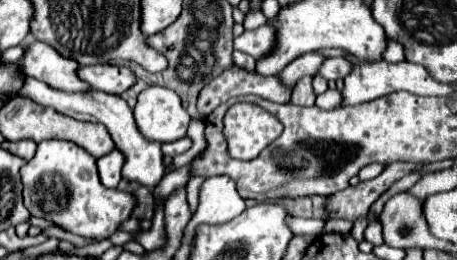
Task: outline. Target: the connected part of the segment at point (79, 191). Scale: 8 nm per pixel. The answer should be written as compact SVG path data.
M45 140L37 146L37 154L21 168L23 198L31 216L47 218L59 224L63 230L79 236L107 238L119 222L127 220L135 198L127 192L109 190L99 182L97 166L91 154L67 140Z

